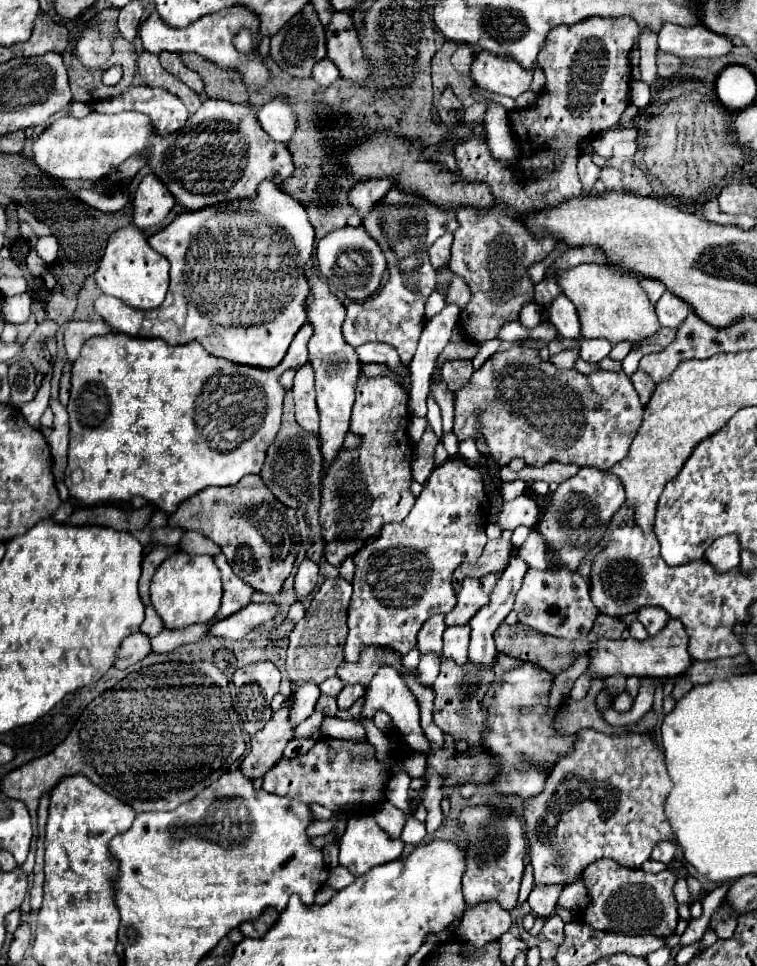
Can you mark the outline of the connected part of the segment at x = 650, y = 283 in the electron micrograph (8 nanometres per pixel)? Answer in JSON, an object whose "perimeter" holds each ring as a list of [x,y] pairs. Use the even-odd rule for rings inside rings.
{"perimeter":[[[640,278],[640,286],[644,288],[644,292],[648,294],[652,304],[656,304],[658,298],[666,292],[666,286],[660,280],[656,280],[656,278]]]}

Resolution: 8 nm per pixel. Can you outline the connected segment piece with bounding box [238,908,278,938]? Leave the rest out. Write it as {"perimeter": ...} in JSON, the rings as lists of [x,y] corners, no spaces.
{"perimeter":[[[266,908],[258,918],[254,920],[248,920],[248,922],[242,922],[238,928],[244,936],[250,936],[250,938],[262,938],[268,928],[278,920],[278,912],[274,908]]]}

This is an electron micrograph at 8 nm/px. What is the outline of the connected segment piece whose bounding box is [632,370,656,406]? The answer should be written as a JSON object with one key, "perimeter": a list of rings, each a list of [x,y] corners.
{"perimeter":[[[644,370],[634,372],[634,376],[632,376],[632,384],[634,384],[634,388],[636,388],[638,396],[640,396],[640,404],[644,406],[644,404],[650,400],[650,396],[652,396],[656,384],[650,380],[650,376],[648,376]]]}

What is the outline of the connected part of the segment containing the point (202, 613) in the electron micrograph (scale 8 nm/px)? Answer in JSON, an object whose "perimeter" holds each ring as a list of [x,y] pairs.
{"perimeter":[[[176,552],[156,570],[150,584],[150,600],[162,618],[166,628],[186,628],[190,624],[208,622],[216,616],[222,600],[220,570],[212,556],[198,556],[188,552]]]}

